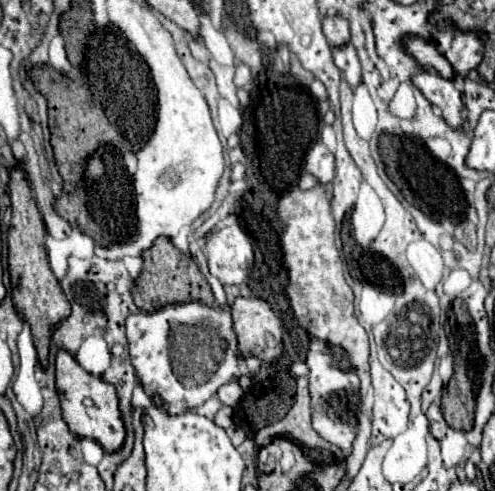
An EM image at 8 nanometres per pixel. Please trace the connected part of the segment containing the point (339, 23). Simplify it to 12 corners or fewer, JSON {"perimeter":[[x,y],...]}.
{"perimeter":[[343,16],[323,18],[323,34],[333,48],[349,42]]}

